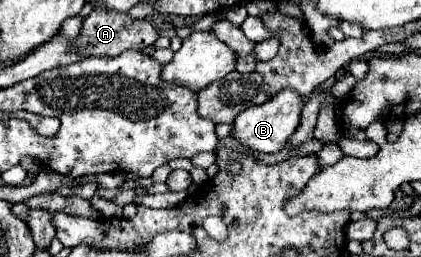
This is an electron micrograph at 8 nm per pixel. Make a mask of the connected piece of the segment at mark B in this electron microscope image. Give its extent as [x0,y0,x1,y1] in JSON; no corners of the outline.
[230,89,302,153]

